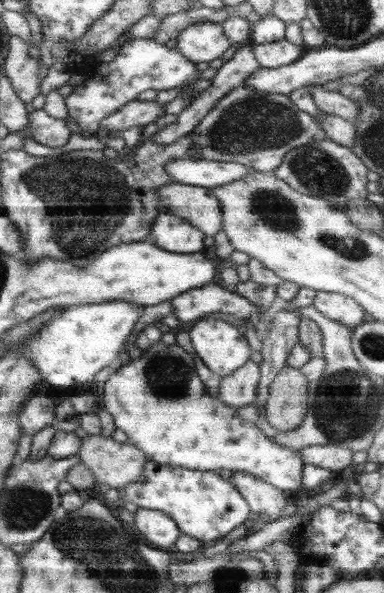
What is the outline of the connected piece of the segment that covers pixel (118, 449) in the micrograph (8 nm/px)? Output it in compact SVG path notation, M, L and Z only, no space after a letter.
M88 436L81 439L81 446L78 451L81 463L86 465L94 474L97 485L105 484L120 490L126 488L130 483L136 483L142 479L144 468L147 462L147 455L132 443L120 443L111 437Z

